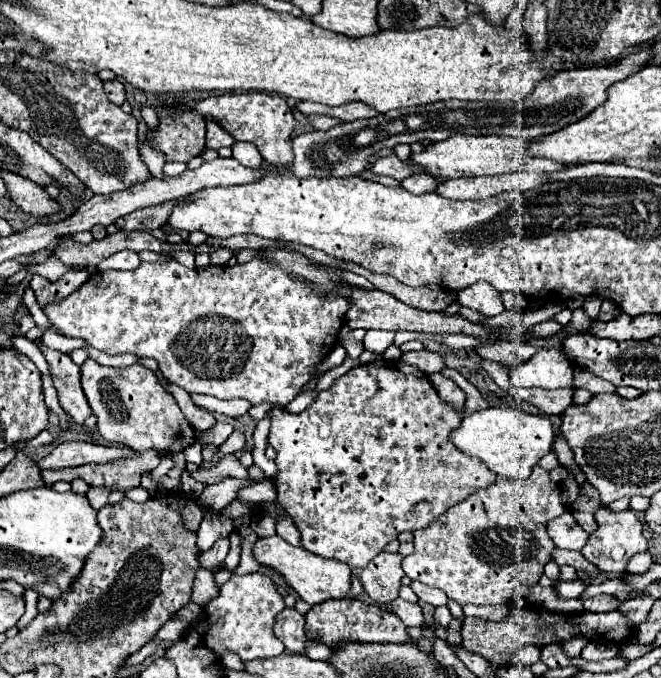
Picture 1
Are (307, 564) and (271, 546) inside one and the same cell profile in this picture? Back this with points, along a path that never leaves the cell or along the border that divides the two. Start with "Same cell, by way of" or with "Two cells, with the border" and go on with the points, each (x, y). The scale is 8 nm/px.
Same cell, by way of (289, 558)

